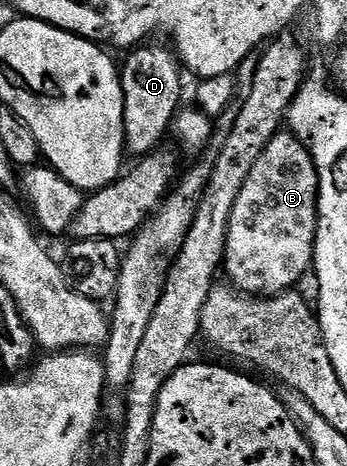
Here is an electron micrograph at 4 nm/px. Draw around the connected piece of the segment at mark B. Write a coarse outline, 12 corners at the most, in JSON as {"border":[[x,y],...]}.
{"border":[[279,132],[232,208],[224,274],[251,296],[314,265],[318,173]]}

